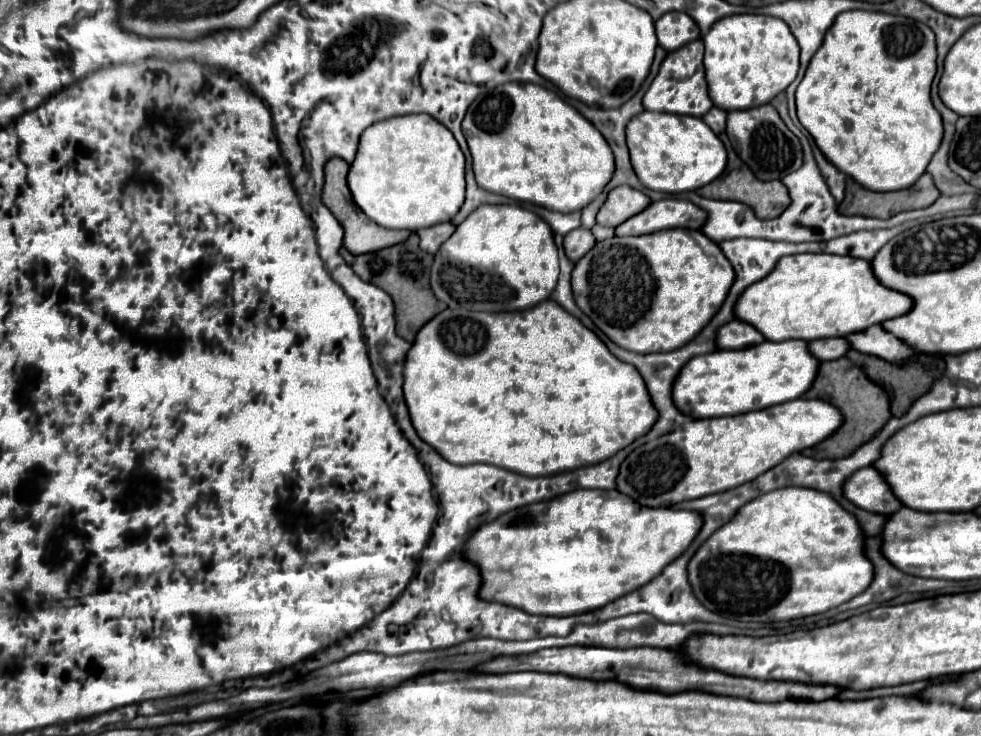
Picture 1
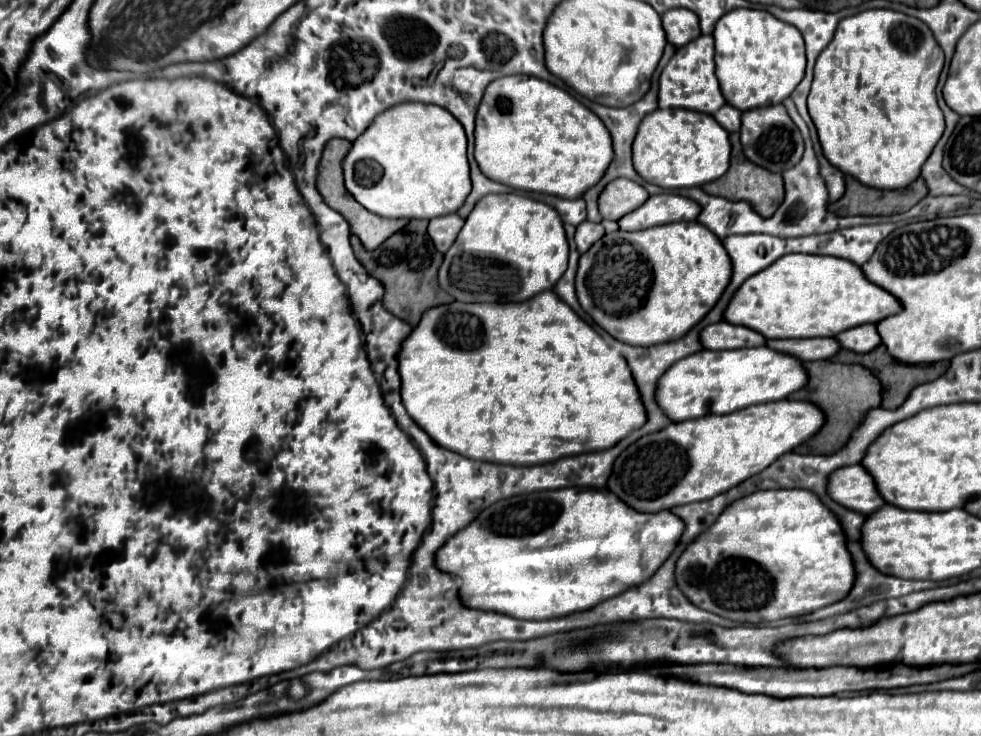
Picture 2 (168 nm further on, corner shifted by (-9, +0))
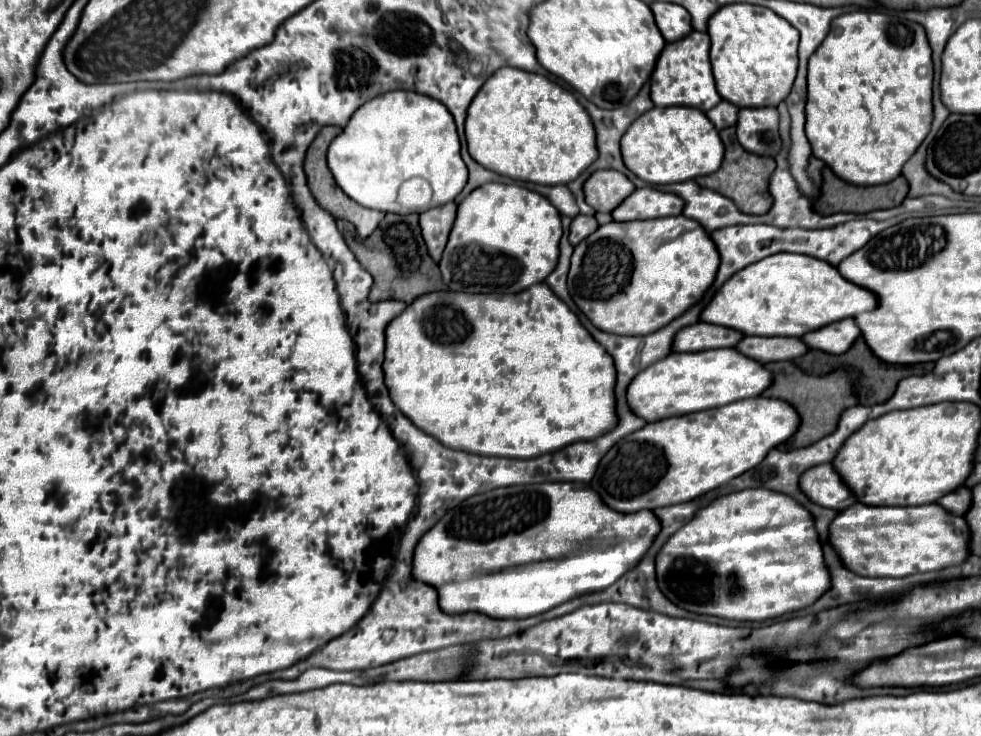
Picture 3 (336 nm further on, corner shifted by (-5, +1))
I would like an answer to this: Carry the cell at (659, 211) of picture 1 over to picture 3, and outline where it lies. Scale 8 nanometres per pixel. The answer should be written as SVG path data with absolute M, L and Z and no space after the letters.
M651 187L635 189L611 217L615 221L635 221L635 219L655 219L655 217L669 217L681 215L683 199L673 193L663 193Z

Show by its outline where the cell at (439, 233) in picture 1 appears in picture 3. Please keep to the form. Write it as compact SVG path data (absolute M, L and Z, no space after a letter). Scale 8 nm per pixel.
M445 203L441 207L433 207L433 209L419 213L421 235L425 239L425 245L429 249L431 259L435 263L441 261L441 253L447 245L447 237L449 237L449 231L453 227L455 213L457 213L455 203Z

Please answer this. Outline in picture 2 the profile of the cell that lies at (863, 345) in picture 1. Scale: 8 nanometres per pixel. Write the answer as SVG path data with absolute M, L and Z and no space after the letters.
M861 324L857 328L841 332L837 336L837 340L843 348L849 348L849 350L861 352L861 354L871 352L873 348L877 348L881 344L881 338L879 338L879 332L877 332L875 324Z

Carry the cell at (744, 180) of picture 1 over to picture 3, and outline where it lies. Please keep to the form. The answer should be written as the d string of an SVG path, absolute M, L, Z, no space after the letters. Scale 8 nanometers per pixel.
M735 127L723 129L723 131L719 131L719 135L721 135L721 141L725 145L725 159L723 159L719 171L705 175L705 177L699 177L695 181L701 187L707 187L711 191L717 191L717 193L729 197L741 213L753 213L753 215L767 213L771 209L771 203L773 203L767 185L769 185L771 171L775 169L775 161L761 157L761 155L751 155L749 151L743 151L743 147L739 147L739 141L735 139Z

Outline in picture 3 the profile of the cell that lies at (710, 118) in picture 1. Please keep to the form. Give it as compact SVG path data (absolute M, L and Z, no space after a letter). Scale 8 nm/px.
M721 101L719 105L715 105L711 111L707 111L707 117L711 119L711 123L715 125L715 129L725 129L737 123L737 111L739 107L735 107L729 101Z

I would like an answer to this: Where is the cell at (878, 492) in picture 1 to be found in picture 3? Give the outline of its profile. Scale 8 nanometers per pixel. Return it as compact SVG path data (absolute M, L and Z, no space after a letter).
M823 463L819 467L811 467L811 471L803 473L799 479L799 489L817 505L841 511L853 503L857 503L855 495L843 483L843 479L835 473L831 463Z

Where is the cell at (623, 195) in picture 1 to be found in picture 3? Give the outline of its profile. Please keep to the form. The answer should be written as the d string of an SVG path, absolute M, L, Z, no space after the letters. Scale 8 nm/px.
M599 169L595 171L583 185L585 201L603 213L611 213L625 197L635 191L635 185L615 169Z

